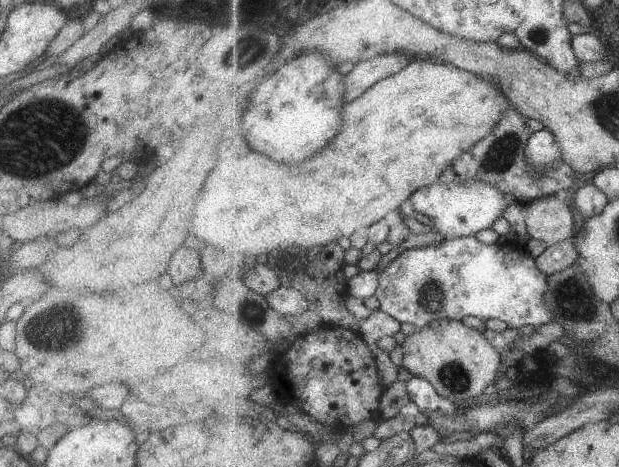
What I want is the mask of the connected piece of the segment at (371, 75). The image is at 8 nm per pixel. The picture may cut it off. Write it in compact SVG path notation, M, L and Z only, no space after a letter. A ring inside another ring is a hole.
M392 52L392 54L382 54L382 56L359 62L352 71L346 74L345 101L356 100L368 88L404 70L411 63L411 59L413 58L408 58L407 54Z

